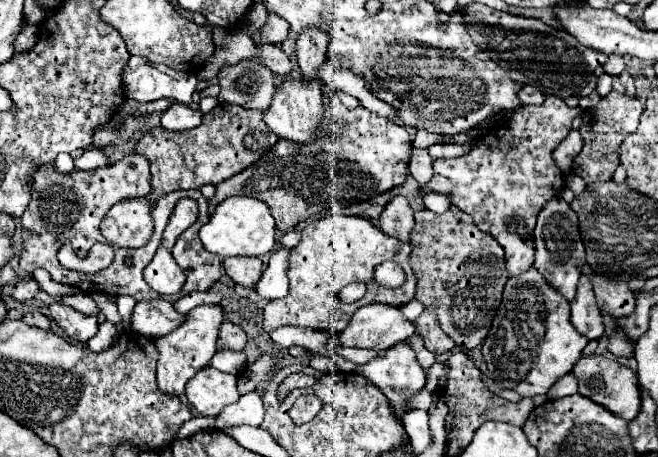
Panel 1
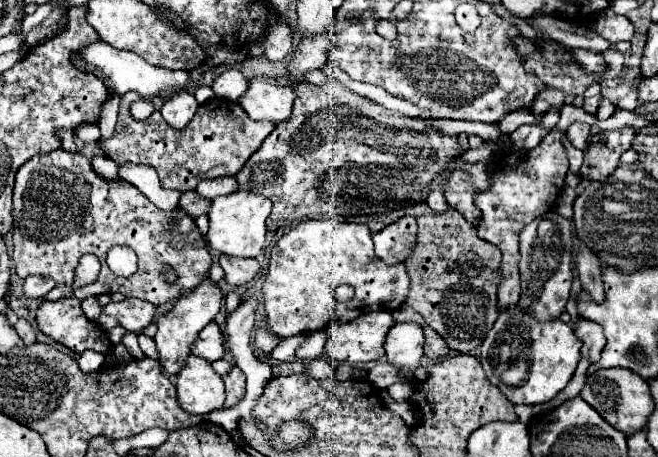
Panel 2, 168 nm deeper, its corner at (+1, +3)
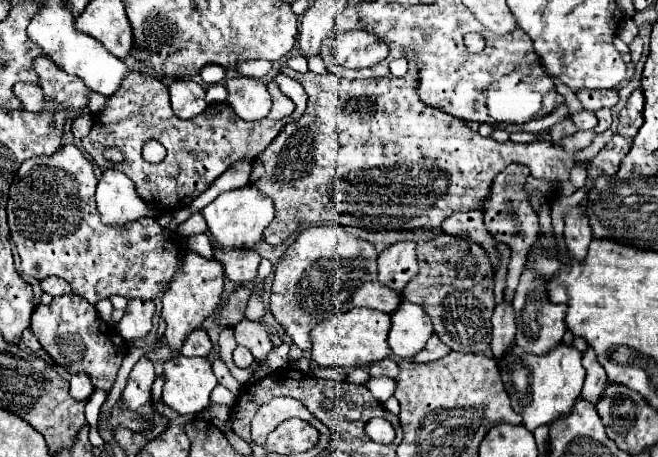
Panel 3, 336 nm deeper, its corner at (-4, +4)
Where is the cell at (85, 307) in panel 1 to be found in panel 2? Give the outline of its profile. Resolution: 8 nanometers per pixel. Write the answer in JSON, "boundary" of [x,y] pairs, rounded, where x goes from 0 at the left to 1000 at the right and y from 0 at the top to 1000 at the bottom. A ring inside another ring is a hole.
{"boundary":[[[190,654],[184,663],[163,663],[153,672],[157,689],[169,689],[187,711],[193,724],[211,729],[217,716],[223,716],[236,689],[239,689],[239,667],[214,654]]]}

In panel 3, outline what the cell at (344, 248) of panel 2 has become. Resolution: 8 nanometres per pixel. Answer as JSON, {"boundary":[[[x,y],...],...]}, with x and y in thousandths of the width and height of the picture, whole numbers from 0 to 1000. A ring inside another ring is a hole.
{"boundary":[[[511,495],[465,499],[435,543],[416,600],[410,683],[453,761],[471,766],[471,722],[502,700],[502,691],[523,687],[544,670],[584,687],[596,687],[605,674],[611,648],[574,617],[571,565],[574,556],[562,530],[529,516]]]}

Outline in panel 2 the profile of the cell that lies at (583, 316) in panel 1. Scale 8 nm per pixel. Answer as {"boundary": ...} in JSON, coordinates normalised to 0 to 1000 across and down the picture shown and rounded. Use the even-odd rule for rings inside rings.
{"boundary":[[[889,694],[874,698],[874,733],[886,746],[883,777],[898,781],[898,794],[910,790],[910,772],[919,759],[919,733],[913,711],[904,702],[889,702]]]}

